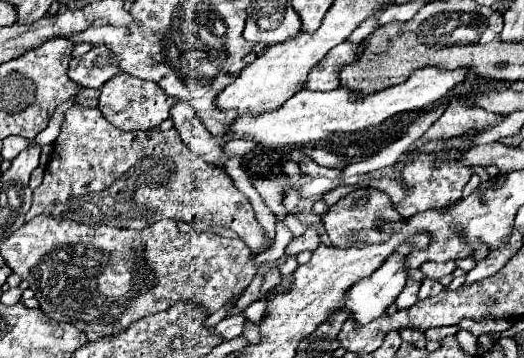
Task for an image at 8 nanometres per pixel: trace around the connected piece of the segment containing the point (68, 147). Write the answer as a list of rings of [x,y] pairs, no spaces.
[[[73,105],[65,113],[51,159],[45,167],[43,183],[33,191],[33,205],[27,213],[27,221],[39,213],[69,215],[69,219],[77,219],[79,223],[105,223],[123,229],[145,229],[159,219],[171,217],[175,221],[191,223],[195,231],[213,231],[219,227],[235,231],[237,237],[249,247],[251,255],[261,255],[273,245],[265,229],[259,225],[249,199],[235,187],[233,179],[221,167],[209,165],[199,155],[193,155],[193,151],[189,151],[177,135],[175,127],[169,131],[123,131],[111,125],[97,107],[91,109]]]

